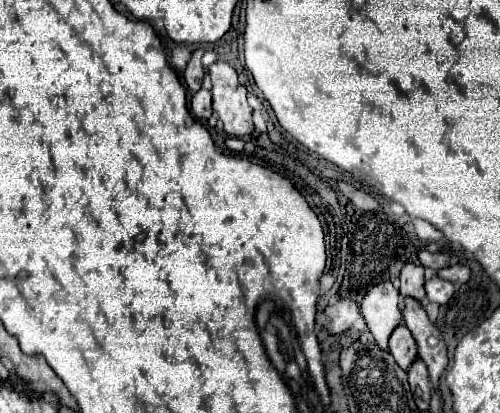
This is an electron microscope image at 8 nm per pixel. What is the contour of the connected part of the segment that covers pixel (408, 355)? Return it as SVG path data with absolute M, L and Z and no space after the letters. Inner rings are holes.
M400 323L390 337L390 353L396 359L396 363L400 365L400 369L404 371L408 371L412 361L418 359L416 341L404 323Z

